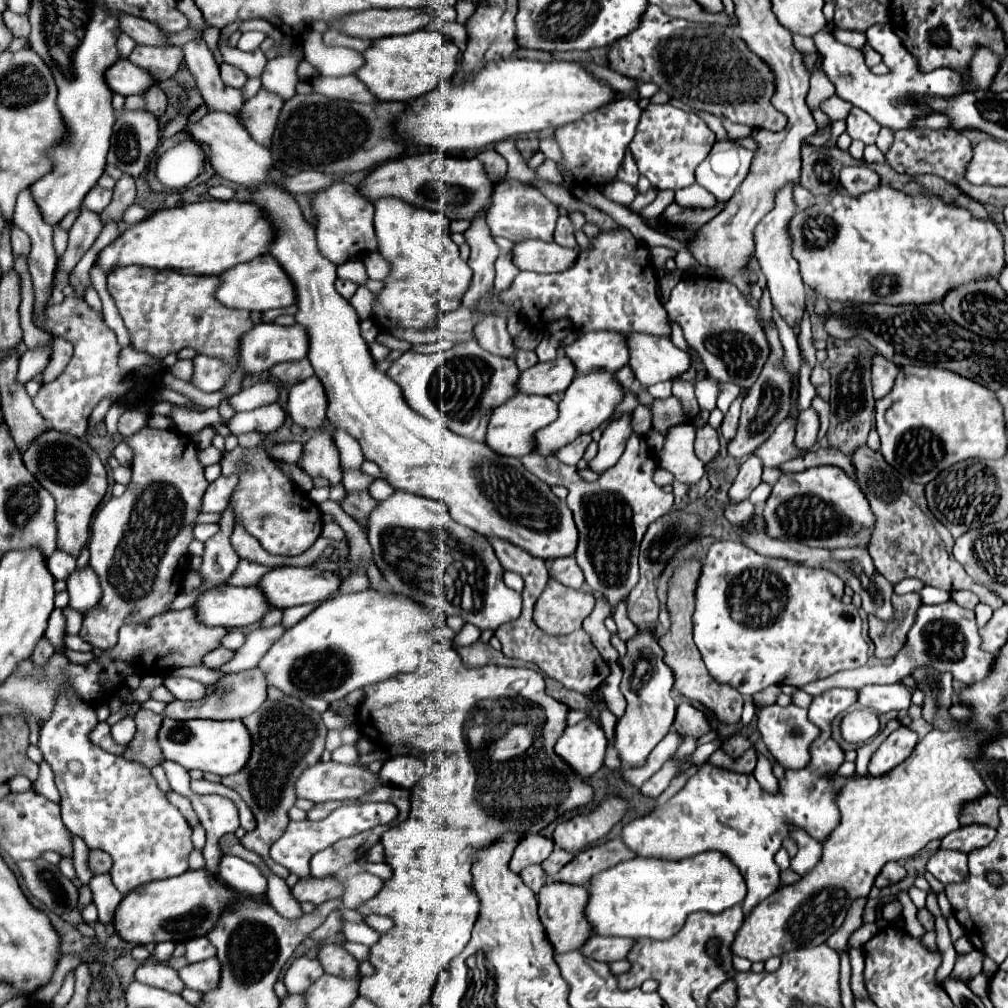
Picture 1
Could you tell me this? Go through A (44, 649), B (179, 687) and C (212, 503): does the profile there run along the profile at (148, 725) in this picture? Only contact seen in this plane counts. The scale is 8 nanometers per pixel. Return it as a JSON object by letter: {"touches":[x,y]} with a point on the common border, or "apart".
{"A":"apart","B":"apart","C":"apart"}

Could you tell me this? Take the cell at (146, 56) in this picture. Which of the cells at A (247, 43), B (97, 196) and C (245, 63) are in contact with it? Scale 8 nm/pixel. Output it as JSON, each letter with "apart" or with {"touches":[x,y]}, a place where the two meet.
{"A":"apart","B":"apart","C":"apart"}

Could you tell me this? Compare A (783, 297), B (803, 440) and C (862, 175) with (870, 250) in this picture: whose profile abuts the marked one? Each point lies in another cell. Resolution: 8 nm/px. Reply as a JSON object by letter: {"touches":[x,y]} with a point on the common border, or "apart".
{"A":{"touches":[792,253]},"B":"apart","C":{"touches":[861,194]}}

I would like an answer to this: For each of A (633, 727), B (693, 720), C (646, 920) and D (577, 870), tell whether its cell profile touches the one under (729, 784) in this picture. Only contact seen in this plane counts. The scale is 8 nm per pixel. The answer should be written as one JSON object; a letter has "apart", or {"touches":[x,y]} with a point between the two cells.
{"A":"apart","B":"apart","C":{"touches":[703,852]},"D":{"touches":[627,846]}}

